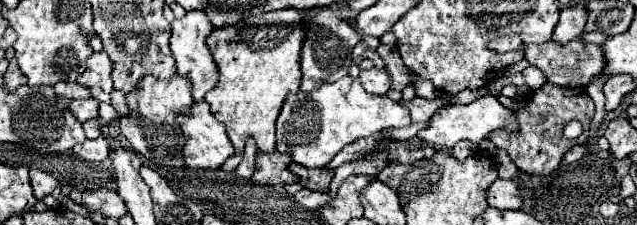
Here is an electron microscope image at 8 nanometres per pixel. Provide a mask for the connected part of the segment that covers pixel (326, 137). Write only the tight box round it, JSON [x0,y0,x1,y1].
[277,75,411,167]

